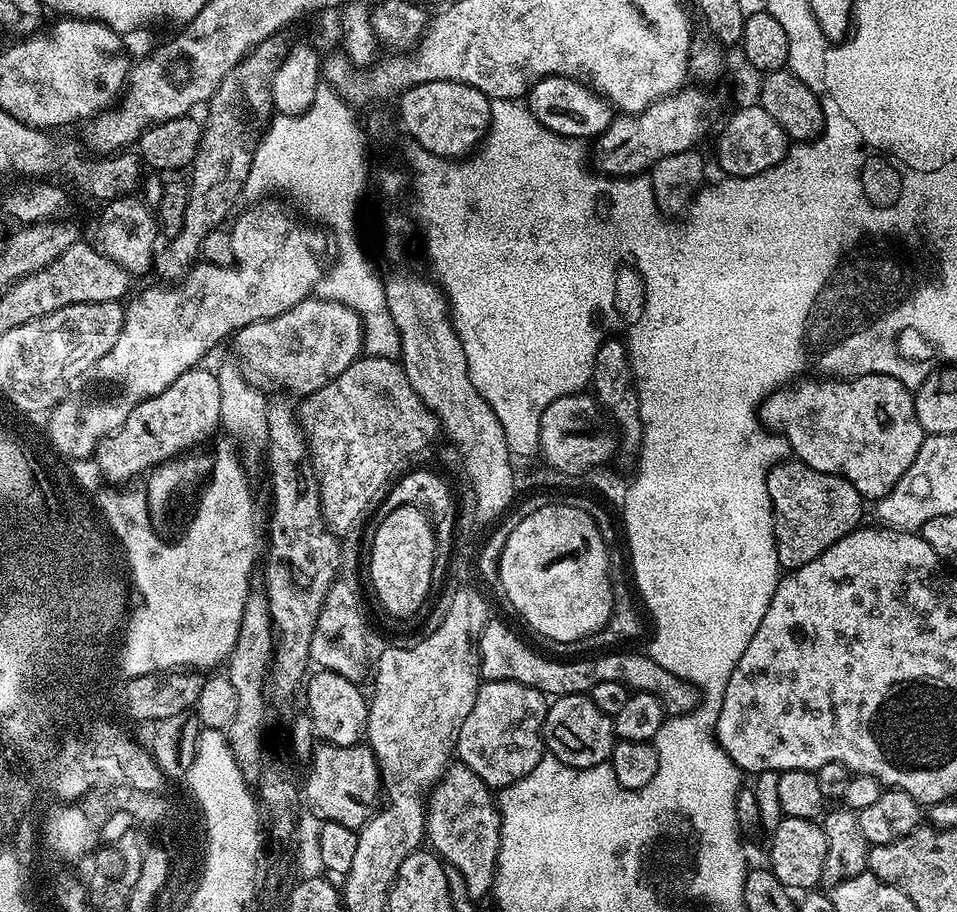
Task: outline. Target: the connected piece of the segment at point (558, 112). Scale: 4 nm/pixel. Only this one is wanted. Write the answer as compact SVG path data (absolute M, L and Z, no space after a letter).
M543 76L529 88L526 103L531 114L551 132L572 139L595 139L608 129L614 119L610 103L595 89L568 76Z

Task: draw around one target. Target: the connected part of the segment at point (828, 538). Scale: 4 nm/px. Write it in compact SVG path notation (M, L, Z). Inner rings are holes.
M795 458L781 460L768 471L768 493L772 503L772 529L776 535L776 553L780 568L784 570L806 566L806 562L818 558L818 554L822 554L822 550L838 542L838 538L861 527L863 521L860 519L864 516L866 500L854 485L846 482L846 478L814 470Z

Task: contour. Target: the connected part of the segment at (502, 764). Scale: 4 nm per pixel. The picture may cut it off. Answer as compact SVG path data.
M484 680L474 698L474 707L470 709L470 714L466 714L466 722L462 722L454 737L454 752L457 757L460 755L459 763L474 770L474 774L478 774L478 778L482 778L482 782L486 782L493 790L509 788L514 782L526 778L526 774L538 766L541 756L546 752L542 733L548 706L549 701L543 692L522 682Z

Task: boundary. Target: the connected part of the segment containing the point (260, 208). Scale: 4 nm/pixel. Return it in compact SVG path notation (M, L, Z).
M265 198L248 207L252 208L246 209L236 221L231 221L232 256L236 259L232 269L200 262L189 268L179 282L160 286L164 288L148 288L127 301L118 339L114 341L114 346L110 346L110 350L106 350L106 354L102 354L102 358L98 358L94 369L94 375L102 383L112 384L112 389L105 396L95 396L92 392L80 392L77 396L69 394L47 413L46 436L60 456L73 456L76 460L84 460L88 456L89 459L100 441L118 431L122 422L130 418L130 410L134 410L134 406L162 394L162 390L166 390L174 378L197 367L203 361L200 359L219 340L231 337L248 324L274 318L298 306L298 302L309 299L316 283L326 271L323 256L324 251L330 248L329 237L319 227L311 223L303 224L298 217L291 216L287 206L279 204L276 198Z

